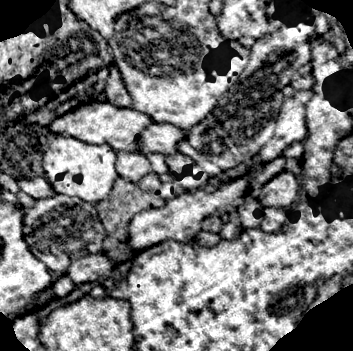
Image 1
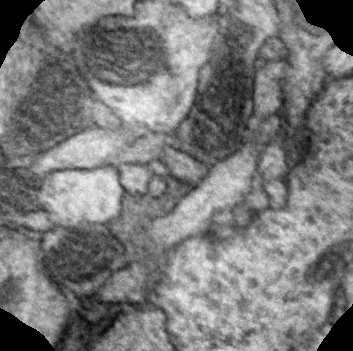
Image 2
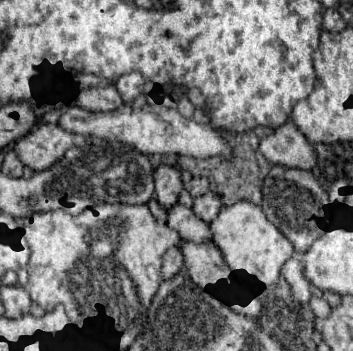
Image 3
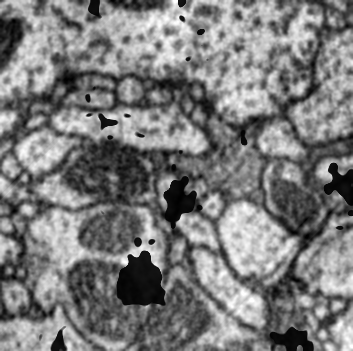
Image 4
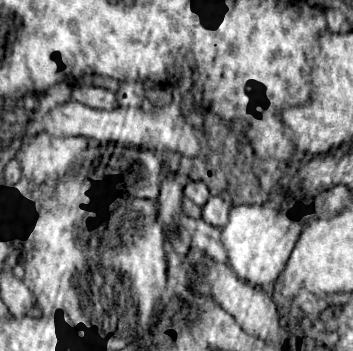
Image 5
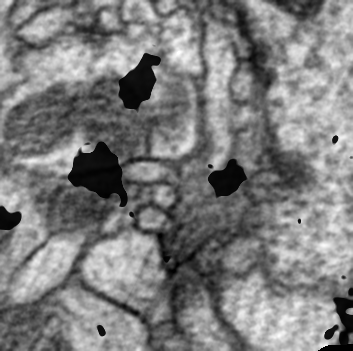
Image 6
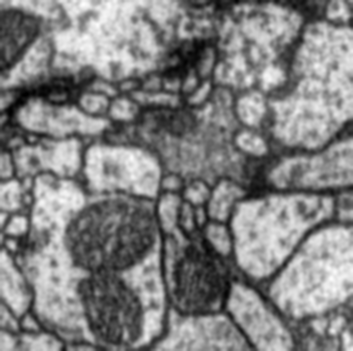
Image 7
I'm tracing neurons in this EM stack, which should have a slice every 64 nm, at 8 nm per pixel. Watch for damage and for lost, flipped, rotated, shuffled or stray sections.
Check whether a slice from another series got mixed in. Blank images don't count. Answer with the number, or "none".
none

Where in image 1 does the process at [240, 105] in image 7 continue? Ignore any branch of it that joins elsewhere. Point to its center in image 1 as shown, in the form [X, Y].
[97, 268]

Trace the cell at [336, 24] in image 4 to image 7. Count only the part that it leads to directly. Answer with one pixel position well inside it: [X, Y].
[339, 11]

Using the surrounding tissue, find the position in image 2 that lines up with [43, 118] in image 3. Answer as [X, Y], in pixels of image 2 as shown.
[289, 101]

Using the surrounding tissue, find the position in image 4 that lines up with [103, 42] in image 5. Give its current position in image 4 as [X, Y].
[106, 42]

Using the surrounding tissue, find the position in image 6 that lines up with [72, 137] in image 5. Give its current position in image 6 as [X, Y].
[203, 60]

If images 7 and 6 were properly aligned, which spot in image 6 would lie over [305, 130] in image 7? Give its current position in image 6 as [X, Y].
[236, 298]

